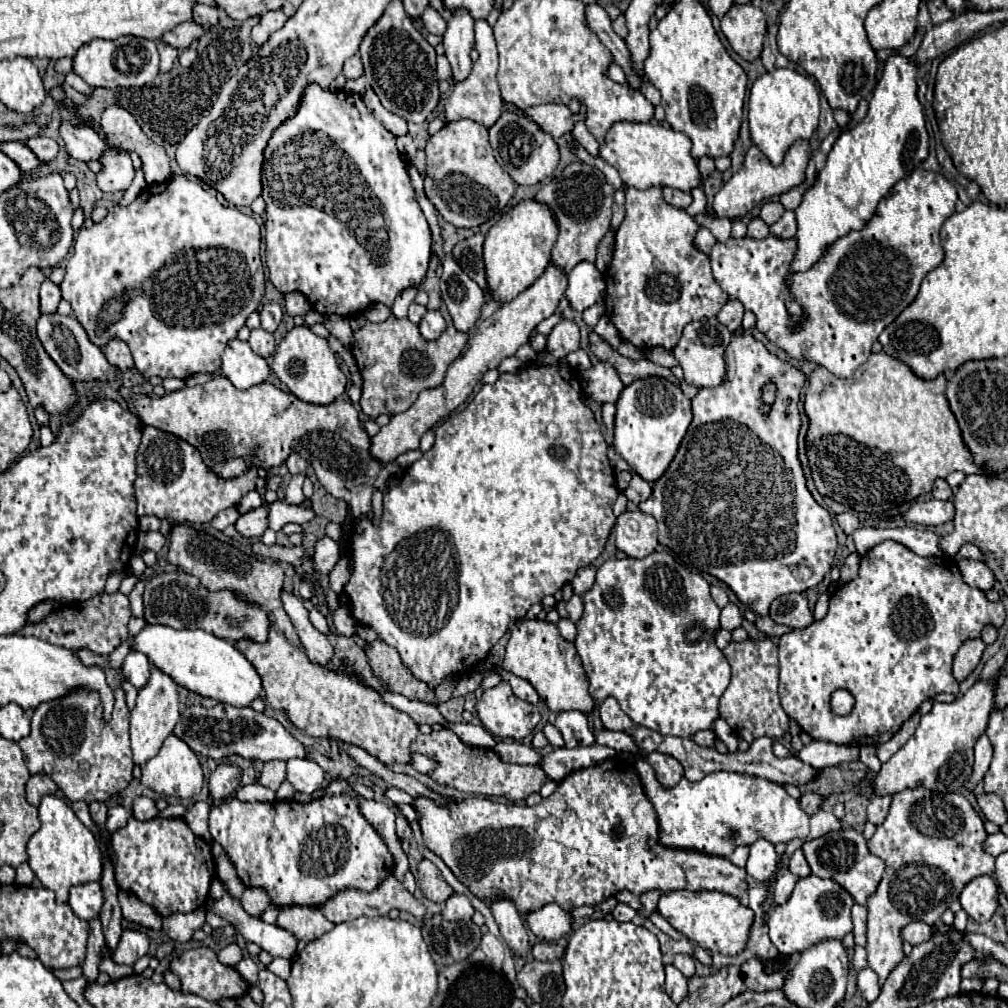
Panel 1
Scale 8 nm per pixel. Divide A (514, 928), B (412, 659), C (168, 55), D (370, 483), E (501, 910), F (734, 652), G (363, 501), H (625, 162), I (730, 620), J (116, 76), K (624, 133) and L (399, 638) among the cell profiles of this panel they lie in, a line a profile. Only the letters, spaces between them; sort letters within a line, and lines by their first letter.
A E
B L
C
D G
F
H K
I
J

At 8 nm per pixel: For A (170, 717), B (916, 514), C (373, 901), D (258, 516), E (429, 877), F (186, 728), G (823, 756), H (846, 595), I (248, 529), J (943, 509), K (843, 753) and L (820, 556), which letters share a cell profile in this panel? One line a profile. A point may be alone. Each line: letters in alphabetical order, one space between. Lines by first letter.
A
B J
C
D I
E
F
G K
H
L

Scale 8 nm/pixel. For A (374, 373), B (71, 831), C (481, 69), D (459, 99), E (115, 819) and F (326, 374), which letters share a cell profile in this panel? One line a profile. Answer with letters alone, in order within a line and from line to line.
A
B
C D
E
F

